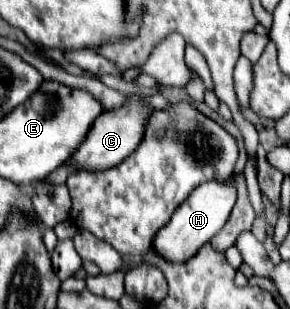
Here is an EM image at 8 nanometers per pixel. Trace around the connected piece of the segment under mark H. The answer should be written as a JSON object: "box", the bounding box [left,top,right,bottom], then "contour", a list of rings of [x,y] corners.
{"box":[153,182,237,262],"contour":[[[205,182],[199,188],[195,188],[189,198],[175,210],[171,216],[171,222],[165,224],[153,238],[153,250],[161,254],[163,258],[169,258],[171,262],[183,262],[185,258],[191,258],[197,254],[197,250],[207,244],[225,224],[229,218],[229,212],[237,200],[237,190],[231,182]]]}

